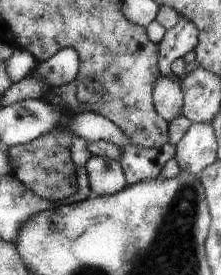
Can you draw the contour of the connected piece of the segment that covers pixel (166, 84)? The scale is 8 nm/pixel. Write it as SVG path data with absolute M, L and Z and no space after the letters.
M162 73L153 87L153 104L157 112L170 123L183 115L183 93L180 78L171 80Z

